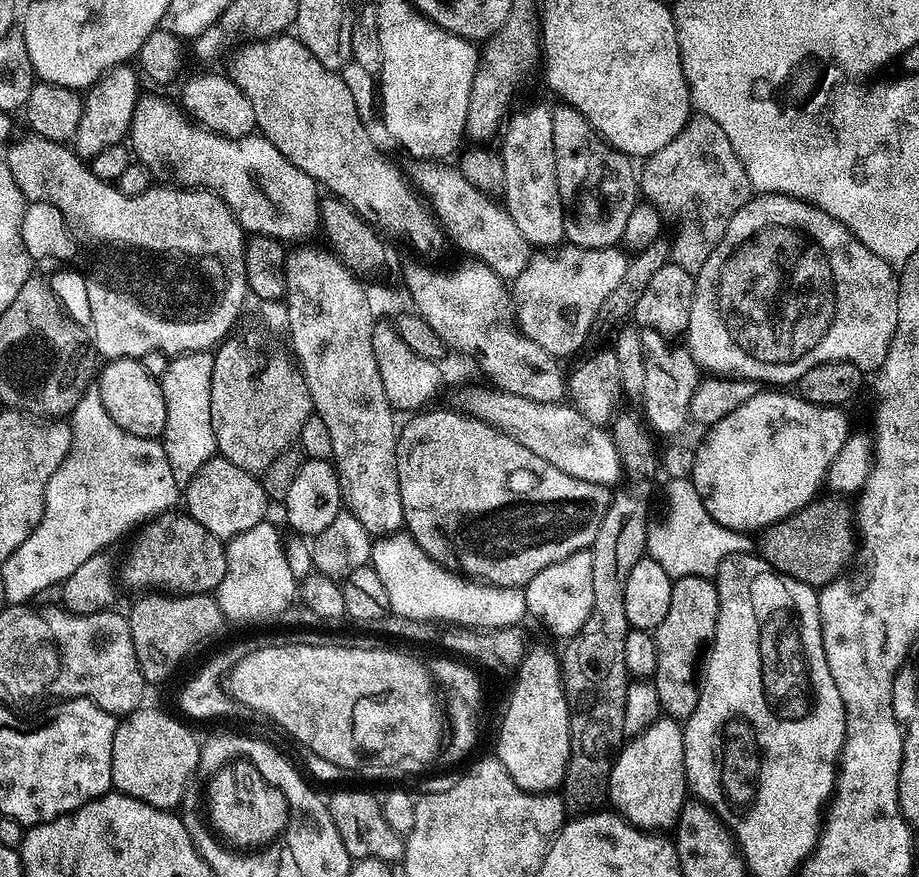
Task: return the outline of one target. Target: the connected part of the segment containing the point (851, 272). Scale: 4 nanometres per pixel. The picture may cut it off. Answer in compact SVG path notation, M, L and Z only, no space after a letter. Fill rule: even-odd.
M756 194L752 199L746 202L746 206L742 206L738 210L738 214L734 214L734 218L730 218L730 226L726 226L726 234L722 234L722 242L718 242L718 246L714 250L714 254L710 254L710 258L706 258L706 266L702 266L700 272L695 273L696 278L696 296L692 300L692 309L690 310L690 322L686 333L686 347L692 354L701 369L704 368L705 373L715 374L720 378L739 378L741 380L755 380L764 386L788 386L788 383L799 381L802 374L806 374L806 370L810 370L819 364L826 362L834 362L835 360L849 360L854 366L858 366L860 371L865 374L875 373L883 368L884 359L888 353L890 342L894 338L894 330L898 326L898 286L900 281L897 273L894 271L893 265L887 264L882 258L878 258L878 254L874 254L874 250L870 250L866 246L862 246L862 242L849 230L842 222L838 222L838 218L830 218L830 214L826 214L822 210L818 210L814 205L807 204L805 200L796 200L793 196L774 196L771 194Z

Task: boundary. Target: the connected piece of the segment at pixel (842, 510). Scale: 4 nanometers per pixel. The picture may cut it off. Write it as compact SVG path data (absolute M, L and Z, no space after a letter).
M817 498L802 510L790 514L763 529L758 536L758 555L778 573L817 590L831 584L849 567L858 552L858 536L854 531L854 512L844 498Z

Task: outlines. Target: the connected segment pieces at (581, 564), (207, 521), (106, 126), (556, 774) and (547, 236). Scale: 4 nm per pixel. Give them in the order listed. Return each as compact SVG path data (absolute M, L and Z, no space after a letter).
M581 550L562 558L562 562L554 562L546 566L530 582L524 585L524 601L528 607L527 615L541 620L556 636L571 638L590 618L590 610L594 606L594 577L592 571L591 551Z
M219 454L207 460L198 474L192 476L192 481L183 489L182 500L188 503L187 514L223 542L242 534L242 530L250 530L250 526L265 523L264 511L270 507L263 483L253 473L242 470L242 466L234 466L234 462Z
M117 65L85 91L78 130L72 139L73 151L83 160L91 160L108 146L121 143L131 131L133 110L140 97L137 71L129 65Z
M533 647L531 651L525 655L524 659L520 661L518 671L520 671L520 677L517 678L516 685L512 688L512 697L508 700L508 709L505 710L504 717L500 720L500 733L496 736L496 752L494 752L494 756L495 759L502 762L502 766L510 774L510 778L522 790L552 794L564 783L564 775L568 769L568 759L572 753L572 718L568 711L568 699L564 693L564 681L560 678L560 661L555 651L552 653L548 648L534 649Z
M536 104L525 112L513 111L502 132L502 155L506 166L502 200L518 230L526 234L528 243L533 246L556 246L565 239L564 206L555 173L552 111L544 104Z

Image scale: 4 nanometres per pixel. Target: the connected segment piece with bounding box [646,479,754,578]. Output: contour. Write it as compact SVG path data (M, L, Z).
M669 479L668 505L664 508L664 517L653 523L648 530L647 555L657 560L669 576L707 576L715 577L720 564L737 552L752 552L754 540L747 532L735 532L710 518L698 490L691 479Z

